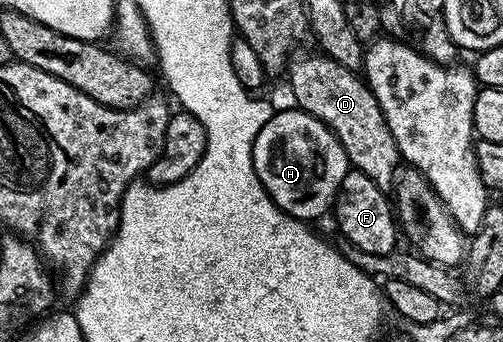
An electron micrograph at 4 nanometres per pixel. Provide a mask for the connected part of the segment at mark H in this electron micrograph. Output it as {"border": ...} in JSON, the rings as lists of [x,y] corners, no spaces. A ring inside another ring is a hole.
{"border":[[[298,107],[290,108],[283,109],[280,113],[279,110],[272,112],[269,123],[261,127],[253,143],[253,163],[260,183],[265,186],[275,204],[291,217],[311,223],[314,222],[314,217],[321,216],[326,209],[328,212],[334,206],[335,197],[349,171],[349,162],[341,143],[335,138],[335,132],[326,123]]]}

